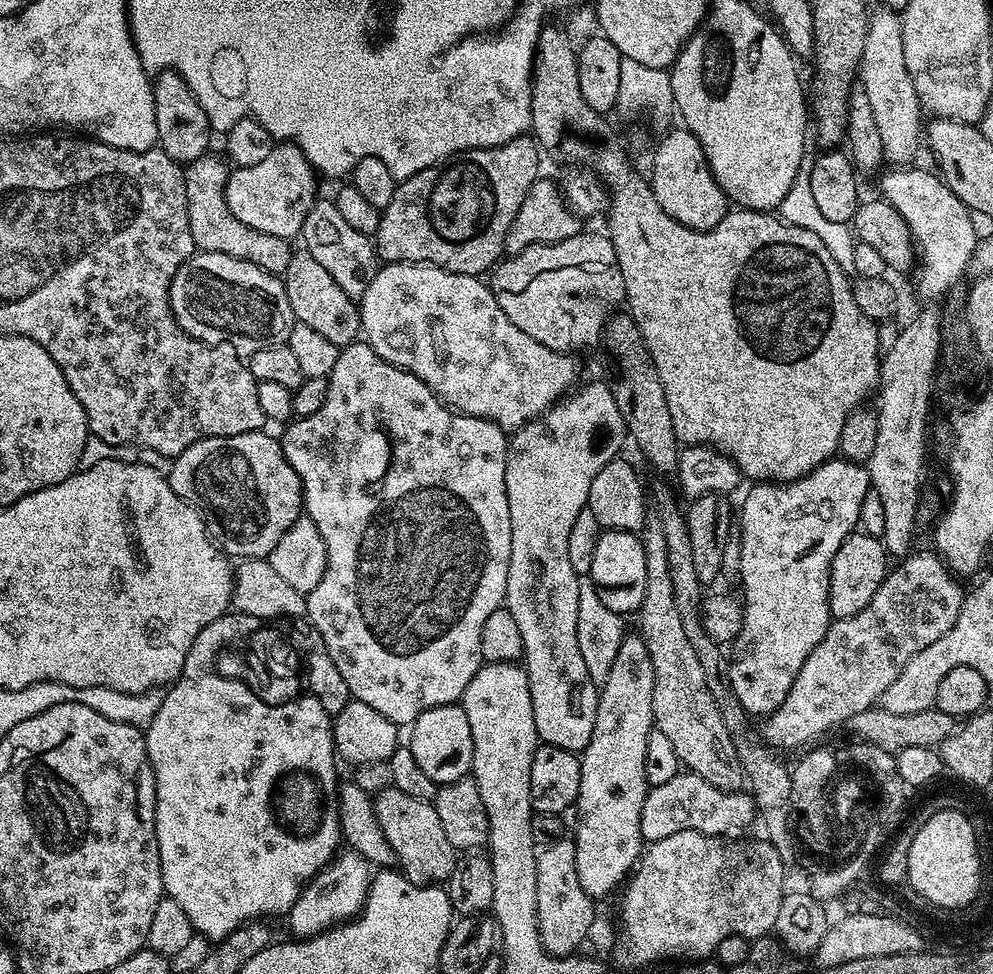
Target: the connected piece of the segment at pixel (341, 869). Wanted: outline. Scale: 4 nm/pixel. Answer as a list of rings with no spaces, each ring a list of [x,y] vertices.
[[[344,850],[333,856],[332,863],[327,864],[300,891],[300,897],[297,898],[292,909],[286,914],[288,928],[292,931],[291,935],[296,938],[319,936],[327,928],[335,928],[336,925],[355,918],[368,897],[369,883],[369,862],[361,852]]]

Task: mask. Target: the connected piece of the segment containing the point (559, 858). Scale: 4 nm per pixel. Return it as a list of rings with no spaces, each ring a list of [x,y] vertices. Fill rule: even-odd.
[[[565,838],[547,845],[536,858],[536,921],[542,946],[551,956],[571,956],[580,947],[580,943],[589,939],[592,919],[596,912],[592,909],[593,897],[582,890],[578,882],[576,865],[576,845]]]

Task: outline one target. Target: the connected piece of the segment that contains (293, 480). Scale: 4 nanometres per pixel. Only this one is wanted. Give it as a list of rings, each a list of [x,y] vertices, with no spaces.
[[[261,430],[258,432],[247,432],[246,434],[234,434],[233,436],[206,438],[205,440],[194,442],[194,446],[182,450],[182,454],[173,459],[172,469],[167,476],[170,486],[174,490],[174,494],[178,494],[178,498],[182,498],[187,504],[192,504],[196,507],[200,517],[204,520],[204,530],[208,533],[212,543],[229,558],[268,557],[274,550],[274,546],[278,546],[278,538],[282,538],[282,534],[286,534],[286,530],[290,530],[290,526],[294,526],[294,522],[299,520],[302,515],[304,488],[300,484],[298,474],[294,470],[294,466],[290,466],[290,462],[286,462],[279,439],[275,435],[273,437],[267,436],[266,433],[267,431]]]

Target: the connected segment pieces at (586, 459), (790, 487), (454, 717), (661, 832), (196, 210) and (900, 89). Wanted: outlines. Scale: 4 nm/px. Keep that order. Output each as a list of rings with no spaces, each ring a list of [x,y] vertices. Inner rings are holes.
[[[607,383],[588,384],[577,387],[571,394],[556,401],[552,407],[547,408],[538,418],[534,418],[528,424],[515,429],[510,436],[510,447],[508,450],[508,461],[506,462],[506,494],[510,502],[510,530],[512,541],[510,542],[510,574],[506,582],[506,607],[510,614],[514,614],[514,622],[518,622],[518,634],[522,634],[522,646],[524,654],[523,663],[526,665],[528,674],[528,685],[530,686],[530,702],[534,710],[534,726],[537,737],[543,743],[550,746],[558,746],[562,750],[583,753],[584,747],[590,742],[590,734],[594,734],[594,718],[598,710],[598,686],[590,678],[586,670],[585,659],[578,646],[578,634],[575,633],[575,622],[578,617],[578,582],[574,566],[570,566],[570,554],[566,554],[567,543],[570,542],[570,530],[574,527],[574,518],[583,508],[588,507],[588,495],[590,494],[590,482],[598,475],[598,470],[606,466],[606,462],[617,459],[624,448],[624,440],[629,439],[628,427],[624,424],[622,414],[618,410],[618,402],[614,402],[614,394],[610,394]]]
[[[833,458],[819,464],[810,474],[806,474],[797,480],[789,480],[787,482],[756,482],[751,485],[752,489],[744,496],[744,505],[739,505],[738,521],[742,532],[742,558],[741,558],[741,585],[745,585],[744,596],[742,595],[742,603],[744,605],[744,617],[742,618],[742,630],[736,636],[734,647],[736,649],[730,652],[728,660],[728,669],[730,670],[730,686],[734,686],[734,694],[738,694],[738,702],[742,702],[742,706],[748,711],[749,717],[767,718],[774,710],[778,710],[778,706],[782,706],[782,702],[786,702],[786,694],[790,694],[790,686],[794,686],[794,678],[798,678],[798,670],[802,670],[802,666],[806,662],[806,658],[810,658],[810,654],[814,650],[814,646],[818,646],[818,642],[822,642],[822,638],[826,634],[828,625],[832,623],[832,611],[830,610],[830,566],[834,554],[838,554],[838,546],[842,546],[842,542],[847,536],[851,536],[857,531],[860,523],[860,511],[862,510],[862,498],[866,498],[869,488],[872,486],[872,479],[868,473],[867,467],[862,464],[856,464],[853,460],[845,460],[843,458]]]
[[[459,703],[439,704],[426,710],[411,724],[410,732],[410,747],[414,758],[437,786],[463,780],[471,773],[474,738],[470,734],[470,722]]]
[[[681,771],[670,782],[662,782],[657,788],[649,787],[648,797],[642,806],[640,835],[645,841],[670,838],[678,830],[698,830],[707,836],[726,836],[740,834],[757,819],[756,801],[747,791],[723,792],[710,782],[706,782],[693,772]]]
[[[202,155],[184,168],[190,234],[197,249],[214,254],[230,254],[230,258],[242,258],[246,262],[254,262],[254,266],[262,270],[282,274],[286,266],[290,266],[293,245],[282,238],[262,234],[262,230],[254,230],[246,226],[246,222],[238,222],[238,218],[230,214],[230,206],[226,206],[226,184],[230,168],[223,159],[220,161],[212,155]]]
[[[883,6],[877,8],[877,12],[875,13],[875,11],[873,11],[868,17],[868,29],[866,30],[866,46],[862,50],[862,62],[860,63],[858,69],[858,80],[862,87],[866,90],[866,94],[868,95],[870,101],[870,106],[874,110],[874,119],[876,125],[878,125],[878,131],[880,133],[880,136],[882,137],[882,146],[884,147],[885,161],[887,161],[887,163],[892,166],[904,166],[907,165],[909,162],[915,161],[912,159],[915,158],[916,151],[918,151],[919,148],[922,148],[922,120],[920,124],[920,114],[922,115],[922,107],[919,102],[918,91],[915,90],[914,82],[911,80],[911,74],[906,68],[906,59],[903,58],[903,22],[901,13],[899,11]]]

